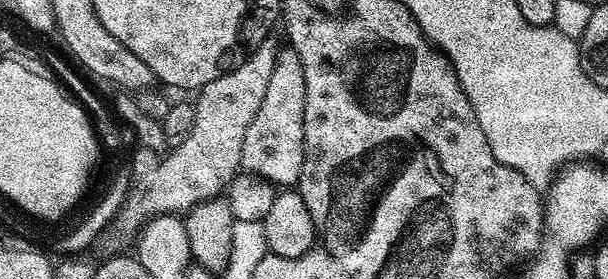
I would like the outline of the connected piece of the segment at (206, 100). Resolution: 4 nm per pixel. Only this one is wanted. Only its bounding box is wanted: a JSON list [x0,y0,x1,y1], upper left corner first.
[166,42,278,212]

